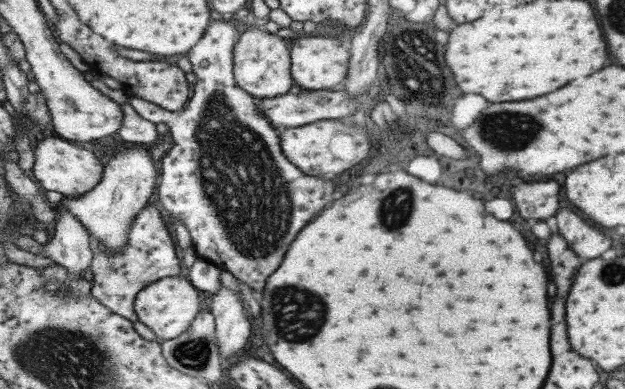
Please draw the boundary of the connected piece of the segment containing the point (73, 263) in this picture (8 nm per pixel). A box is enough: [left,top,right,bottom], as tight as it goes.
[44,209,94,277]

